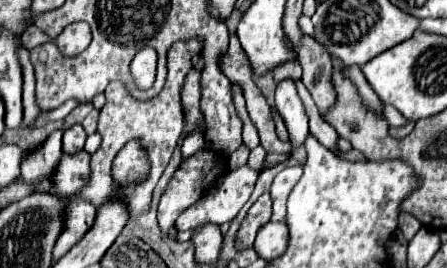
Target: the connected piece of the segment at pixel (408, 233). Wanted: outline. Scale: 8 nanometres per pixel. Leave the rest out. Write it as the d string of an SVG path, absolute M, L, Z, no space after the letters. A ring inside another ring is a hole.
M399 213L397 223L399 223L399 229L403 231L403 235L407 237L407 241L411 241L422 227L421 223L409 213Z

